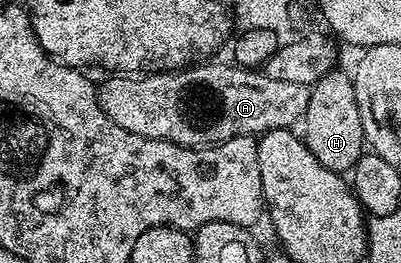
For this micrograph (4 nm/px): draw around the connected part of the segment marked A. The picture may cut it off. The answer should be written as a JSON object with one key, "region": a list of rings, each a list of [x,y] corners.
{"region":[[[207,62],[178,71],[160,71],[142,76],[110,75],[106,77],[109,79],[105,83],[98,85],[97,103],[109,119],[129,132],[135,132],[144,138],[163,139],[179,146],[194,148],[225,142],[237,135],[256,137],[267,131],[290,129],[303,118],[308,106],[310,87],[274,80],[261,70],[248,70],[230,63],[215,63]]]}

